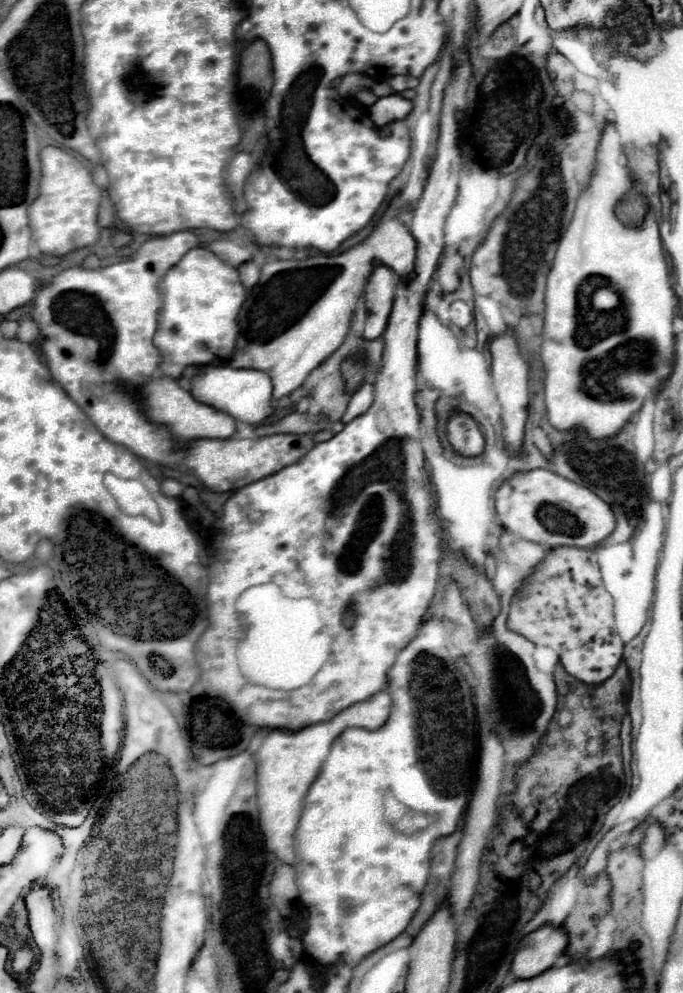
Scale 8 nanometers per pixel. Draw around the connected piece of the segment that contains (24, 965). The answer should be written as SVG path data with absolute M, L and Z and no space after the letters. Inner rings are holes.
M22 947L16 951L14 955L14 961L12 961L12 967L16 973L26 973L32 965L32 959L34 959L34 953L28 949L28 947Z

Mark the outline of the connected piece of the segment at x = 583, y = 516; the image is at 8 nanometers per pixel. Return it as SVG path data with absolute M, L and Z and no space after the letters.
M548 469L518 471L496 491L496 513L500 523L514 535L542 547L596 547L614 531L612 509L586 487L572 483Z

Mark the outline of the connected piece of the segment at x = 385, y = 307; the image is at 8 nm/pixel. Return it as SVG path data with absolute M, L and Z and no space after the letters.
M374 263L374 269L366 283L366 307L368 307L368 319L364 329L366 339L374 339L384 333L388 315L392 311L394 287L396 283L392 269L382 263Z

